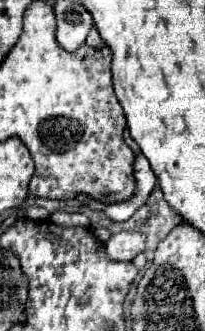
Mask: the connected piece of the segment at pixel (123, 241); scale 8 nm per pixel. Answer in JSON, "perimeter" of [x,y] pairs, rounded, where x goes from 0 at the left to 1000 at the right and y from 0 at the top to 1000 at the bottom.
{"perimeter":[[[580,701],[512,731],[512,767],[541,785],[649,785],[707,749],[707,713],[688,701]]]}

